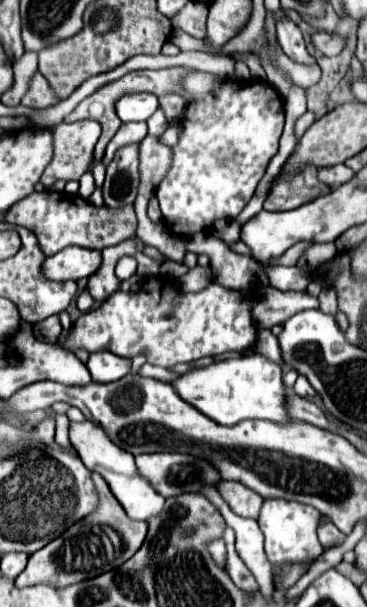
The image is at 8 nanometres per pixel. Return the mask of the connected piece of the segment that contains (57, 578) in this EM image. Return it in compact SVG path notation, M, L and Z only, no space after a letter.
M94 473L92 479L100 495L98 509L92 515L68 527L58 539L50 541L46 547L32 553L28 559L28 567L16 577L16 587L30 587L36 583L66 587L82 579L90 579L90 577L96 577L100 573L120 567L140 549L148 533L148 523L132 521L122 509L122 505L118 503L118 499L112 495L108 483L98 473Z

